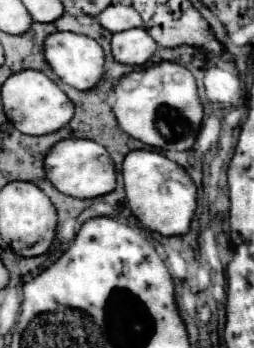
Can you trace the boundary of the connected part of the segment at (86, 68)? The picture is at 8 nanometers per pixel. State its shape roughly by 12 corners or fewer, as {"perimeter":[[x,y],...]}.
{"perimeter":[[55,32],[45,40],[53,72],[91,90],[105,66],[89,36]]}

